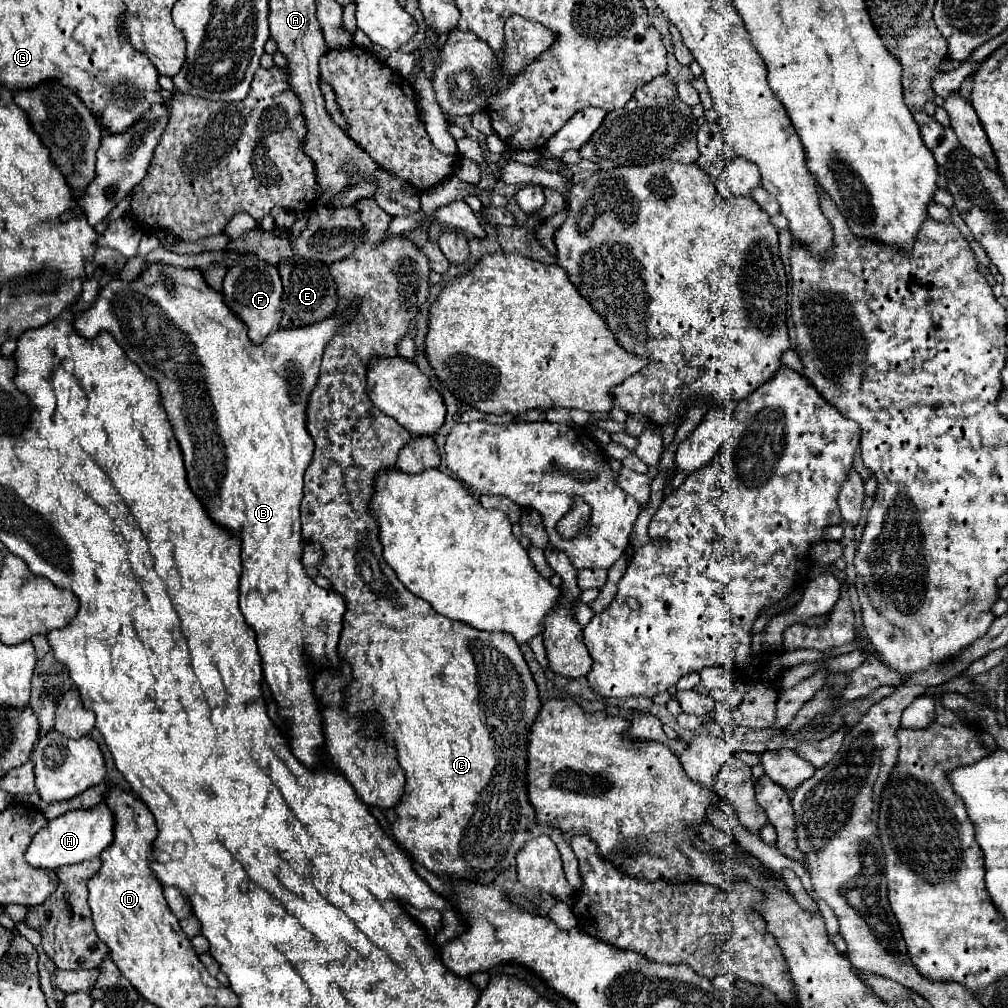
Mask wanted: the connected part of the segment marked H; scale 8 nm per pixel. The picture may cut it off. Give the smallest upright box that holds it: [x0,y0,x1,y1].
[24,803,114,869]

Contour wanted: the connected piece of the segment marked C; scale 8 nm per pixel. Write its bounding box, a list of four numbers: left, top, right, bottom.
[300,197,580,891]

